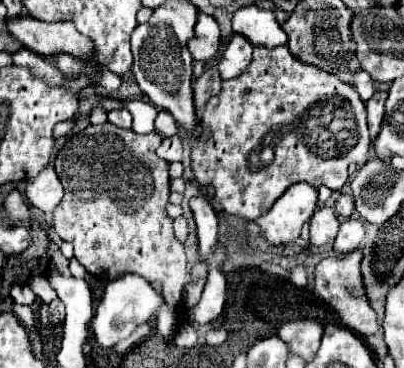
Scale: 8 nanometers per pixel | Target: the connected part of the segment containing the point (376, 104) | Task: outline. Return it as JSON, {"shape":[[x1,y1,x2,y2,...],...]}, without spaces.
{"shape":[[377,91,365,105,367,105,367,121,369,121,369,133,375,139,379,133,383,115,385,115,385,101,387,101,387,91]]}

